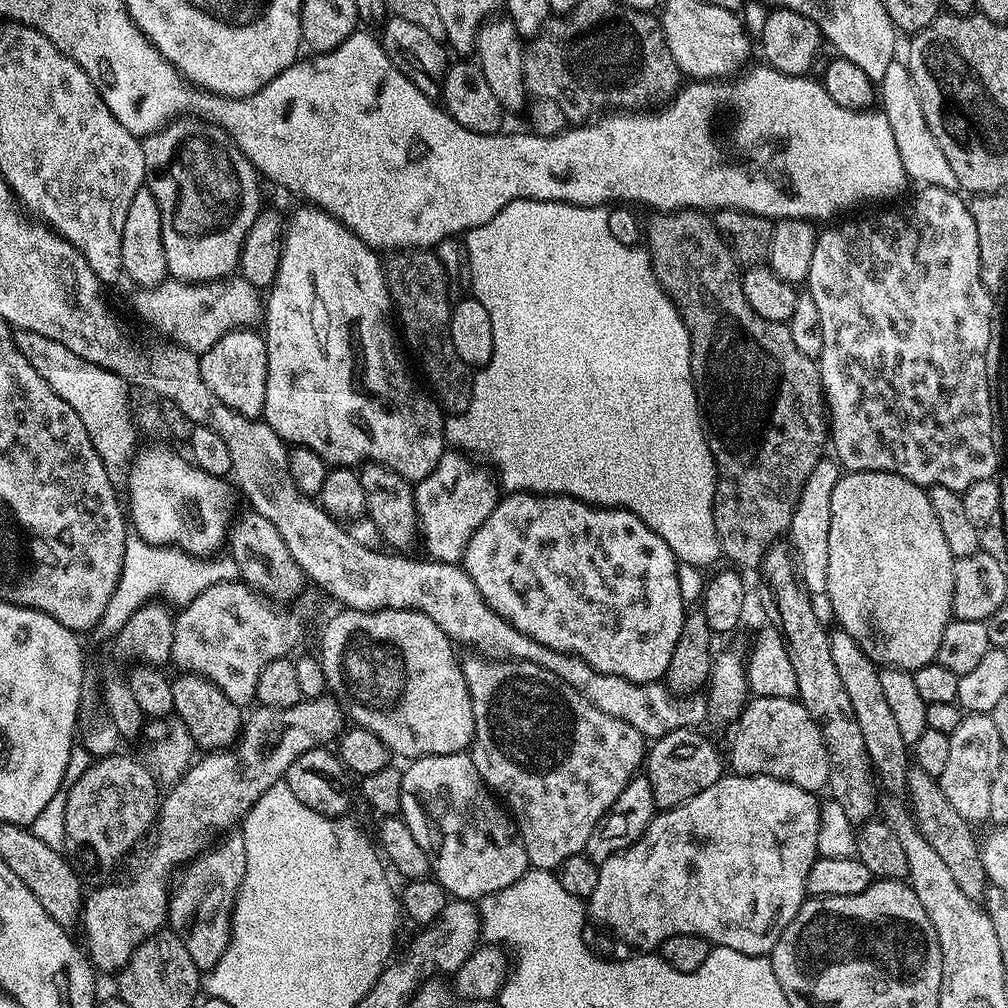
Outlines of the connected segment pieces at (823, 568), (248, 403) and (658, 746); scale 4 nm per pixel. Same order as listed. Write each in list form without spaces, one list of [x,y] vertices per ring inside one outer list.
[[[821,466],[810,472],[809,478],[803,484],[802,494],[796,504],[794,517],[794,533],[796,532],[796,548],[794,544],[794,556],[796,552],[796,564],[798,576],[807,589],[808,595],[812,597],[814,614],[818,620],[825,624],[831,623],[834,618],[833,607],[830,606],[826,586],[827,567],[830,562],[829,536],[830,536],[830,497],[833,494],[834,486],[840,480],[841,469],[827,468]]]
[[[235,328],[227,332],[210,350],[200,356],[202,378],[206,378],[206,386],[230,406],[230,410],[238,410],[238,414],[253,418],[263,417],[266,402],[266,342],[259,331],[252,328]]]
[[[695,727],[679,728],[651,741],[646,752],[646,775],[650,790],[654,790],[654,802],[657,809],[667,810],[684,804],[694,794],[702,794],[720,777],[725,775],[726,760],[720,752]]]

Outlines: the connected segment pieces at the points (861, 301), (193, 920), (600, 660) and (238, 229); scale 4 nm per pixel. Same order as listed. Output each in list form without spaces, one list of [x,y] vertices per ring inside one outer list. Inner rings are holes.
[[[938,186],[921,187],[917,192],[920,193],[905,208],[892,208],[889,212],[880,212],[877,216],[870,217],[869,220],[852,220],[849,224],[840,224],[837,228],[828,228],[825,232],[823,229],[816,237],[814,255],[810,257],[810,274],[806,281],[806,291],[814,298],[814,302],[818,306],[818,315],[822,318],[822,354],[818,357],[820,387],[824,390],[826,408],[830,413],[830,444],[831,447],[836,447],[836,456],[841,460],[839,463],[848,472],[893,472],[921,486],[937,484],[938,486],[946,486],[946,490],[954,490],[962,494],[970,486],[974,486],[974,482],[993,479],[1001,467],[999,464],[1002,464],[1001,445],[998,443],[998,437],[992,433],[992,417],[995,410],[993,407],[989,407],[989,399],[994,395],[994,389],[992,389],[994,380],[984,376],[984,348],[988,348],[988,332],[998,327],[997,321],[992,320],[996,308],[992,305],[992,300],[994,301],[993,293],[988,292],[982,282],[980,255],[978,254],[978,226],[974,226],[974,214],[969,201],[967,199],[964,201],[963,198],[965,199],[965,197],[959,191],[951,192]]]
[[[228,834],[224,841],[213,843],[207,850],[183,865],[180,881],[175,881],[168,898],[167,927],[182,938],[190,958],[201,968],[213,968],[222,958],[232,933],[232,905],[246,874],[246,842],[243,835]]]
[[[510,492],[496,501],[494,510],[482,526],[478,526],[476,533],[464,551],[462,566],[466,574],[478,586],[478,594],[498,615],[506,618],[508,622],[522,634],[542,642],[544,646],[562,649],[574,653],[578,657],[590,662],[599,672],[604,674],[618,674],[636,684],[655,684],[664,680],[666,670],[670,666],[670,658],[674,655],[674,645],[678,642],[678,634],[682,634],[682,622],[686,615],[686,603],[682,600],[678,588],[678,561],[676,555],[632,512],[625,508],[601,508],[594,504],[587,504],[575,500],[572,496],[558,496],[555,494],[541,494],[539,492]]]
[[[195,116],[169,120],[165,128],[143,137],[142,143],[144,182],[150,194],[154,194],[154,202],[158,202],[162,214],[162,246],[166,250],[169,277],[187,284],[205,284],[233,275],[240,267],[242,242],[246,242],[254,218],[262,211],[261,181],[256,167],[244,157],[242,150],[238,150],[226,130]]]

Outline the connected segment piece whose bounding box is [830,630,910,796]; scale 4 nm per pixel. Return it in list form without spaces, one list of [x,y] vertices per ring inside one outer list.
[[[836,630],[836,632],[831,633],[830,655],[834,657],[834,666],[838,666],[838,674],[842,678],[842,683],[846,686],[846,695],[849,696],[850,702],[854,705],[854,714],[858,717],[858,726],[862,730],[862,738],[866,741],[867,756],[872,762],[881,787],[886,792],[888,790],[889,795],[901,795],[906,790],[905,782],[910,767],[910,746],[898,730],[894,713],[890,710],[890,705],[886,703],[886,693],[883,692],[880,679],[878,679],[880,668],[860,649],[858,642],[854,642],[854,638],[850,638],[850,634],[846,634],[843,630]]]

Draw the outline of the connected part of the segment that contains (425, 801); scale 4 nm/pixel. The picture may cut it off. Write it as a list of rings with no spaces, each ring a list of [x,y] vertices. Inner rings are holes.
[[[455,752],[454,754],[442,754],[441,756],[421,756],[419,760],[411,761],[407,767],[403,769],[402,806],[400,807],[399,815],[406,822],[406,826],[410,826],[410,834],[414,834],[414,839],[418,841],[418,846],[422,846],[422,850],[426,850],[428,867],[434,873],[434,879],[444,887],[449,897],[457,900],[479,902],[484,897],[494,894],[514,882],[518,882],[518,878],[522,878],[524,873],[529,871],[528,855],[524,849],[524,843],[520,841],[520,833],[511,815],[503,807],[500,807],[501,809],[496,808],[496,804],[498,805],[497,797],[493,795],[488,785],[485,784],[483,778],[478,774],[471,755],[464,752]]]

